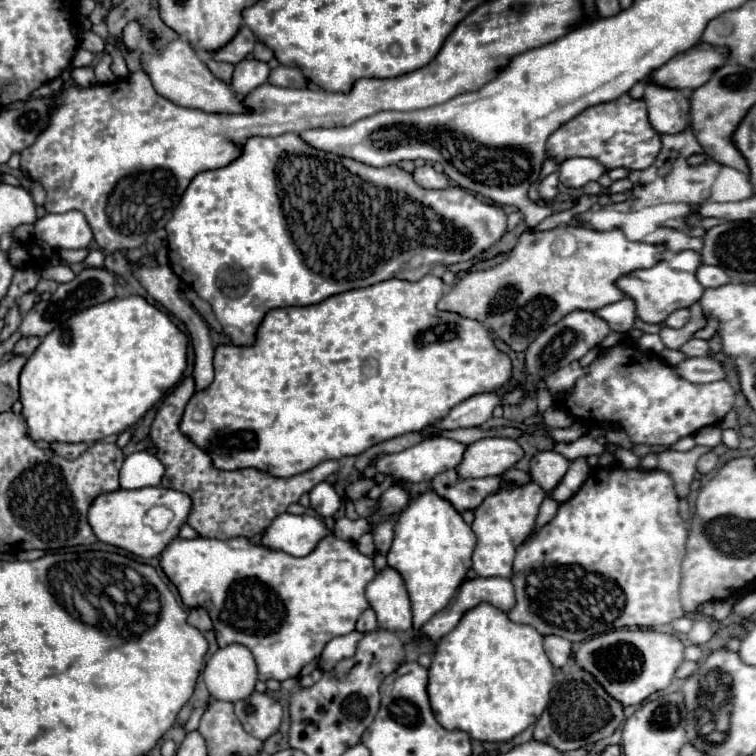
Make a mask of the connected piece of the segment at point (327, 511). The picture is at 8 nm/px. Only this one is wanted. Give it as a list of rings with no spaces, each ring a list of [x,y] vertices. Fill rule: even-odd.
[[[327,482],[317,484],[309,492],[309,498],[311,498],[311,508],[321,516],[333,516],[341,506],[341,498],[333,490],[333,486],[327,484]]]

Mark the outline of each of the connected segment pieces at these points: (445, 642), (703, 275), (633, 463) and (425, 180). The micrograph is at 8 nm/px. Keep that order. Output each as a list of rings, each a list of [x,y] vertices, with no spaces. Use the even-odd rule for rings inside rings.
[[[483,602],[465,612],[455,630],[437,642],[437,652],[429,668],[427,692],[435,718],[443,728],[463,730],[481,742],[507,742],[543,714],[549,704],[553,682],[555,670],[543,650],[543,636],[531,626],[511,622],[505,612]]]
[[[703,264],[703,266],[699,266],[697,280],[705,288],[719,288],[719,286],[723,286],[723,284],[729,282],[729,276],[719,266],[707,266],[707,264]]]
[[[621,448],[616,450],[615,458],[619,466],[625,469],[637,468],[640,459],[634,454],[632,450]]]
[[[425,164],[413,172],[415,182],[423,188],[447,188],[451,182],[443,172],[435,172],[431,164]]]

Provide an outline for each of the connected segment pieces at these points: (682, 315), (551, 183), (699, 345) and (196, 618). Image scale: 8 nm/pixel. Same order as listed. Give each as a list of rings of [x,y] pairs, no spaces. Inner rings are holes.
[[[681,308],[681,310],[675,310],[667,320],[665,320],[665,326],[669,328],[683,328],[689,320],[689,310],[687,308]]]
[[[557,172],[549,174],[549,176],[539,184],[539,196],[541,196],[545,202],[551,202],[551,200],[557,196],[557,184],[559,184],[559,174],[557,174]]]
[[[693,338],[689,342],[685,342],[681,348],[679,348],[685,356],[693,358],[693,356],[705,356],[709,352],[709,342],[707,340],[699,340],[699,338]]]
[[[203,608],[189,610],[189,624],[195,626],[199,632],[209,632],[211,630],[211,618]]]

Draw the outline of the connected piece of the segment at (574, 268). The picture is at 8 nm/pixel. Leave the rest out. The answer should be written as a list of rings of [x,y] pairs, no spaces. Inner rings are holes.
[[[557,226],[545,232],[525,228],[503,262],[459,278],[457,284],[439,300],[439,310],[475,318],[487,324],[489,330],[505,340],[515,352],[523,352],[541,330],[559,322],[565,314],[573,310],[595,312],[607,304],[623,300],[625,294],[617,288],[617,278],[657,264],[665,252],[667,248],[663,244],[627,240],[619,228],[609,232],[581,226]],[[567,230],[577,238],[579,248],[573,256],[561,258],[551,252],[551,242]]]

